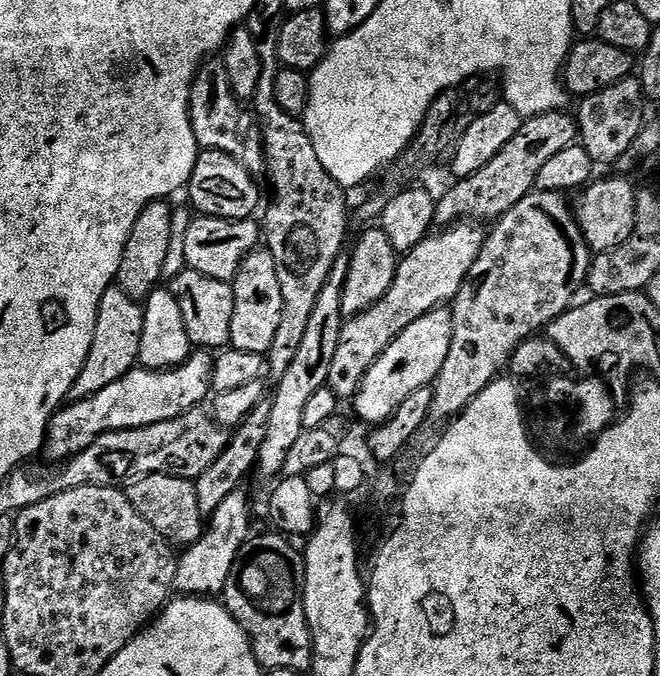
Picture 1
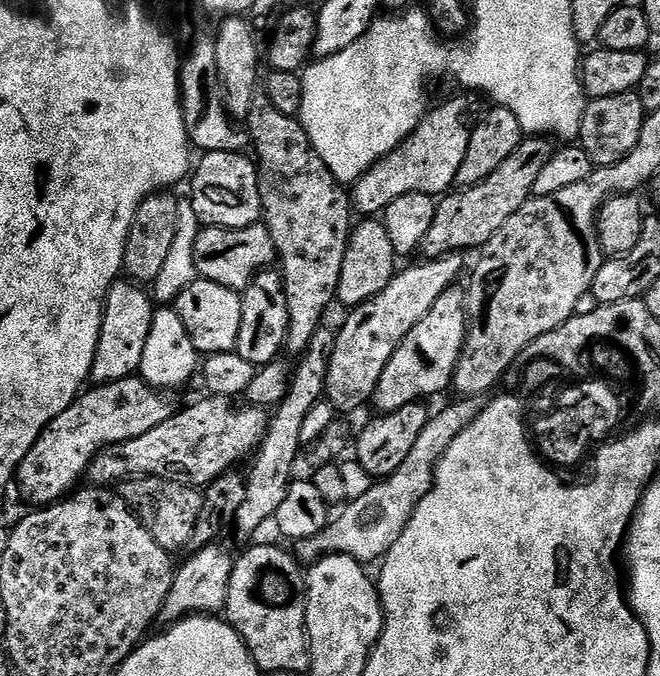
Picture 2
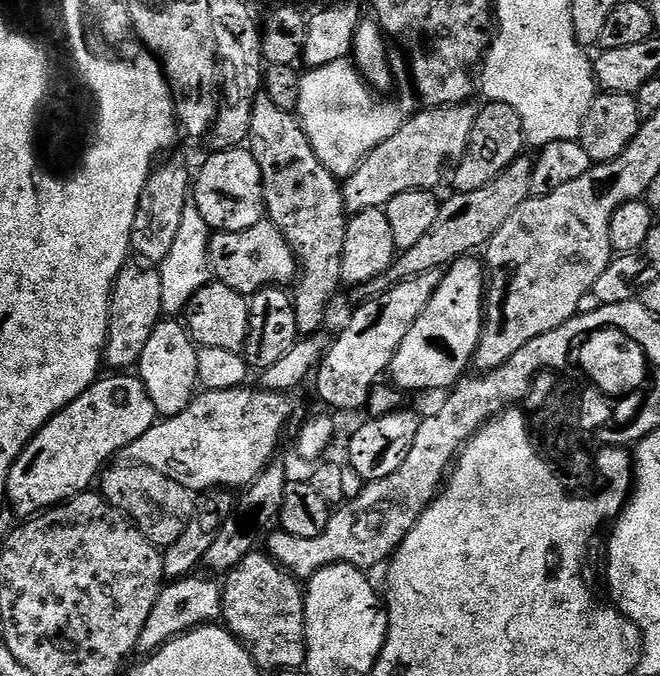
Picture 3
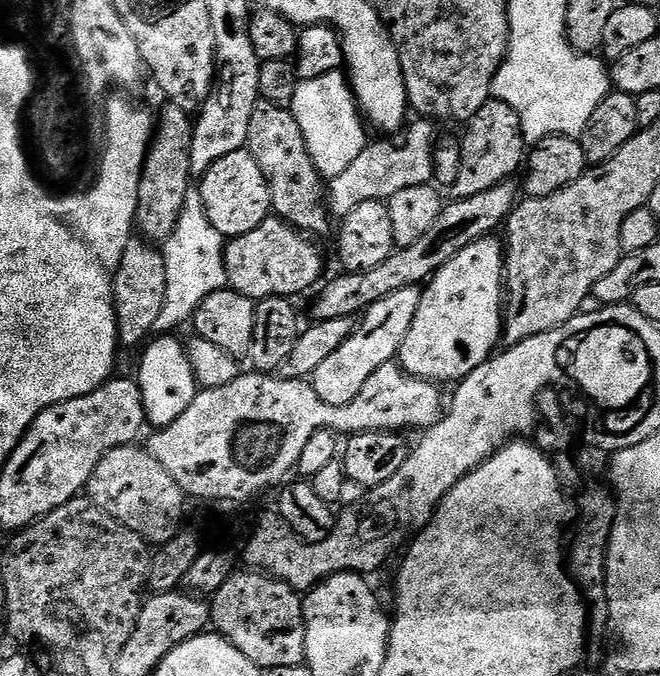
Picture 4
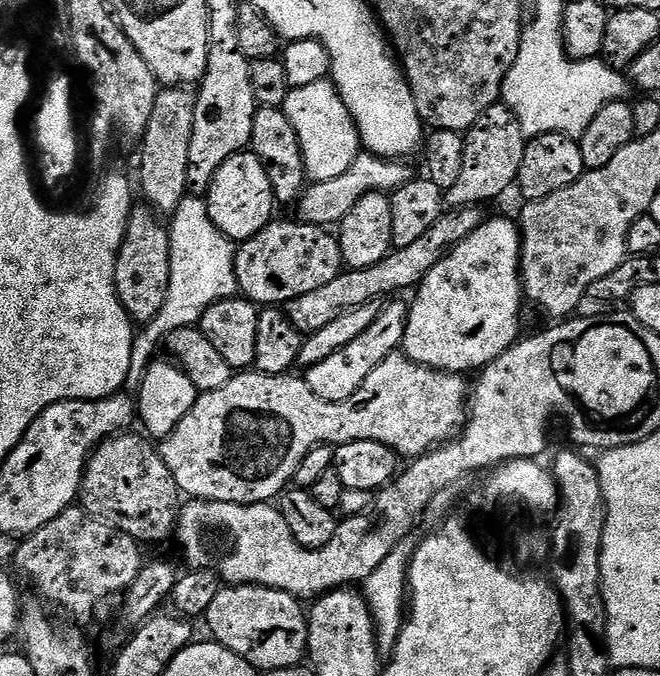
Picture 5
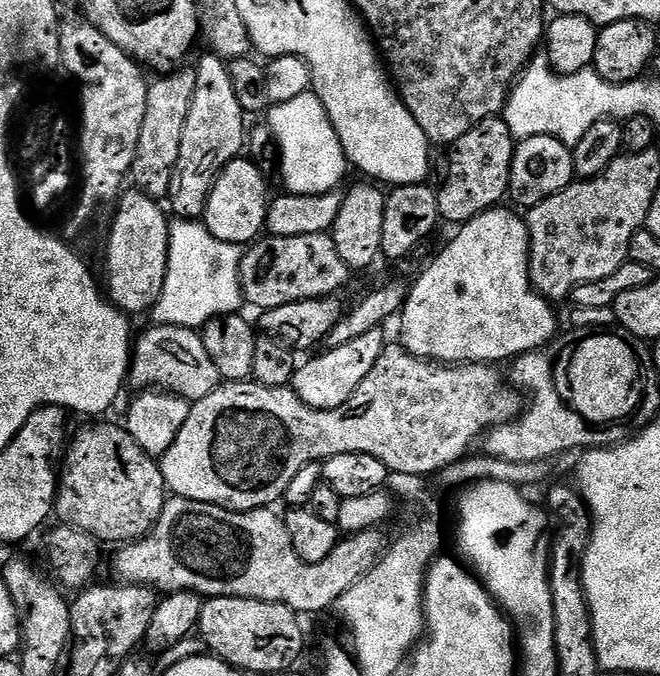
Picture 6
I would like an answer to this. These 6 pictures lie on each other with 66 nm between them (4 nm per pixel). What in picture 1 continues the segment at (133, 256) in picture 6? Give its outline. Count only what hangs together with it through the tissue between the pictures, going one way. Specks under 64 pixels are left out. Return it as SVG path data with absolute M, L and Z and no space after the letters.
M118 286L108 288L106 294L102 294L102 302L98 302L94 342L90 346L90 354L86 354L86 366L82 366L82 374L78 374L78 382L74 382L72 387L72 400L84 400L87 396L98 394L98 390L106 390L110 382L118 382L118 378L137 367L142 346L143 321L141 301L131 300Z

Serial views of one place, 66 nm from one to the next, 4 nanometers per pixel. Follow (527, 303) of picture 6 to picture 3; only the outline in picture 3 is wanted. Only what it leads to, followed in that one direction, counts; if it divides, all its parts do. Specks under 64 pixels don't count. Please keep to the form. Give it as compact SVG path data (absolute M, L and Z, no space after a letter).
M465 258L448 265L426 310L422 310L418 322L410 326L410 334L402 338L402 346L398 346L392 359L391 383L401 393L448 390L469 371L480 331L484 329L485 295L486 273L479 259Z

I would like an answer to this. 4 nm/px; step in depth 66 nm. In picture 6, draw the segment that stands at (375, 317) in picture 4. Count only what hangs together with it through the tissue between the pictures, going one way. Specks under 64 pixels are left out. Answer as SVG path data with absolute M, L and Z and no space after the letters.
M384 328L369 330L367 334L361 334L359 338L354 338L354 342L346 342L346 346L328 348L321 356L316 356L313 360L308 360L299 365L294 377L294 387L300 398L308 403L311 408L337 408L347 402L362 386L366 374L374 370L374 362L386 347L384 341Z

